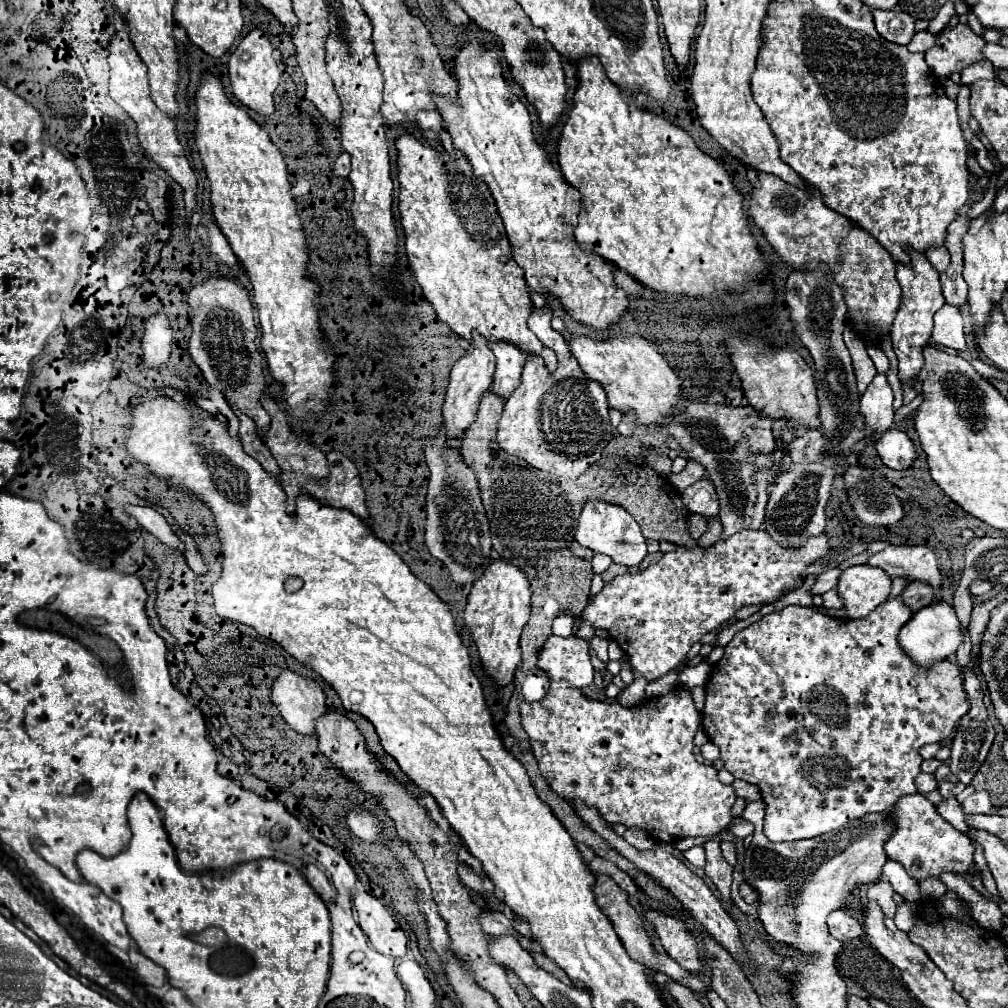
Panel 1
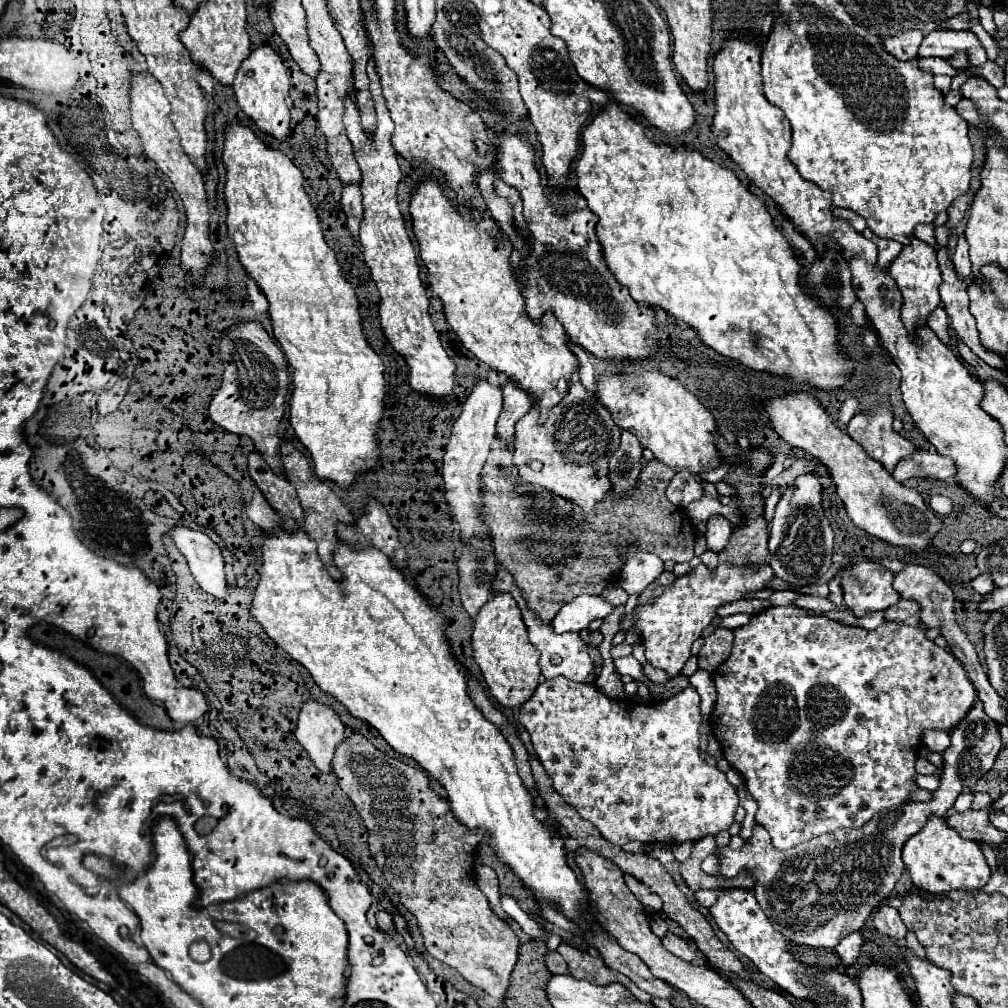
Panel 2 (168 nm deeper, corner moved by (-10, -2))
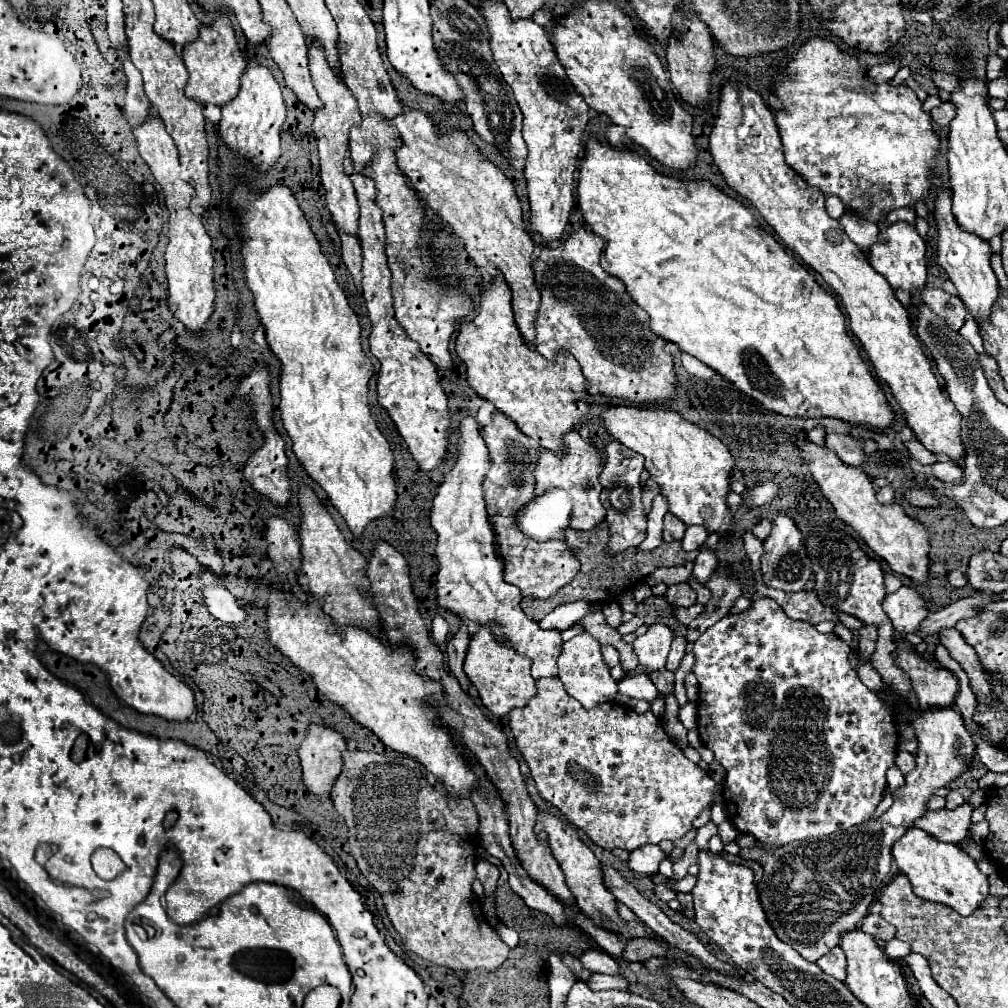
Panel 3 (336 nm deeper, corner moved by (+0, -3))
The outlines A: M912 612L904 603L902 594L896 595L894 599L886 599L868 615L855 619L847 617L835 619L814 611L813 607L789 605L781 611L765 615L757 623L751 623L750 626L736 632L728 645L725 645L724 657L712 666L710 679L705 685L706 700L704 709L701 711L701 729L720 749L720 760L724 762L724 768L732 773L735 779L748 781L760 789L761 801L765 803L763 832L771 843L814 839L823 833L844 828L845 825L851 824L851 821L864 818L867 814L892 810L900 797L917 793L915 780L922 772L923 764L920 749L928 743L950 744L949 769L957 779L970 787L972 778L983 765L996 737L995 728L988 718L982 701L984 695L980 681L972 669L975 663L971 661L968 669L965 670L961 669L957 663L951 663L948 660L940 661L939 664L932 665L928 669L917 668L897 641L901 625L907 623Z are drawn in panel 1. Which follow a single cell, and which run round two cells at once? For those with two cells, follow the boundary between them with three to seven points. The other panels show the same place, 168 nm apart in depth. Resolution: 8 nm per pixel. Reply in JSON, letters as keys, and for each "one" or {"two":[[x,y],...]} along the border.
{"A":{"two":[[963,670],[963,686],[969,702],[969,708],[959,719],[949,743]]}}

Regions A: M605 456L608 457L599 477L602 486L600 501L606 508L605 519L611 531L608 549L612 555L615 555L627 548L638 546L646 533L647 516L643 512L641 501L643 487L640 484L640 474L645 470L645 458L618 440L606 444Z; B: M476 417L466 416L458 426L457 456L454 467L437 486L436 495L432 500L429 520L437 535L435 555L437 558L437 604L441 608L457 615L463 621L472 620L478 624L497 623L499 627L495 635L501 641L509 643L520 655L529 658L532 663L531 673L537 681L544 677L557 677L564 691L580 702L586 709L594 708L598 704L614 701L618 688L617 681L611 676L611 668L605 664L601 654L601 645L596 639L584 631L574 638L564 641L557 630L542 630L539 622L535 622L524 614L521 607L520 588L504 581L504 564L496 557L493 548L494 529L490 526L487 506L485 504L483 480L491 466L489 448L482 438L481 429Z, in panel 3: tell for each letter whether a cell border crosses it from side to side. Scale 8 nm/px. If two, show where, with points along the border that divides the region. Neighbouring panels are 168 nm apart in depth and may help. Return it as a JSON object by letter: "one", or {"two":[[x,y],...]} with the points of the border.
{"A":"one","B":{"two":[[564,641],[556,660],[557,676]]}}

